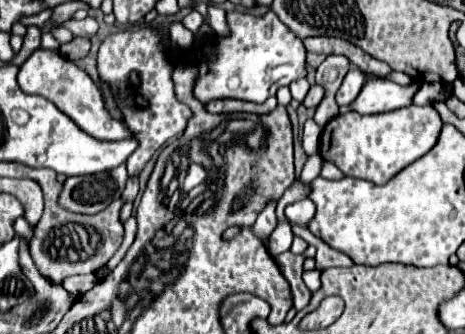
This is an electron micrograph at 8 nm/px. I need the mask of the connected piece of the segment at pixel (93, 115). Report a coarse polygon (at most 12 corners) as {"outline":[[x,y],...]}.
{"outline":[[53,50],[19,68],[25,94],[51,100],[97,140],[123,140],[99,86]]}

